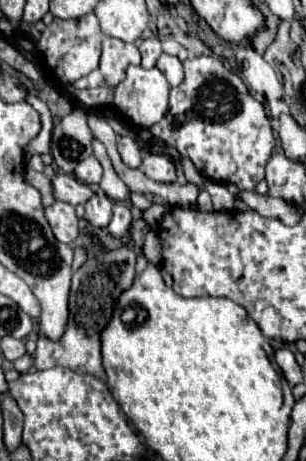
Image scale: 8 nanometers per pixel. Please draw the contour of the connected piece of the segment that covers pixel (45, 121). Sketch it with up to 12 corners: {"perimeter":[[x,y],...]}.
{"perimeter":[[26,96],[26,102],[40,112],[42,127],[37,139],[27,145],[27,155],[50,152],[52,114],[38,96]]}

